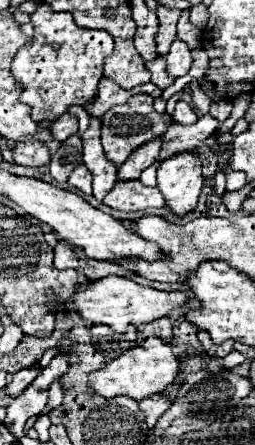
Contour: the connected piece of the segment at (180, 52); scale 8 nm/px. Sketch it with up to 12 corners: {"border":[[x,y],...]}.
{"border":[[176,39],[166,55],[168,73],[182,77],[192,67],[184,41]]}

